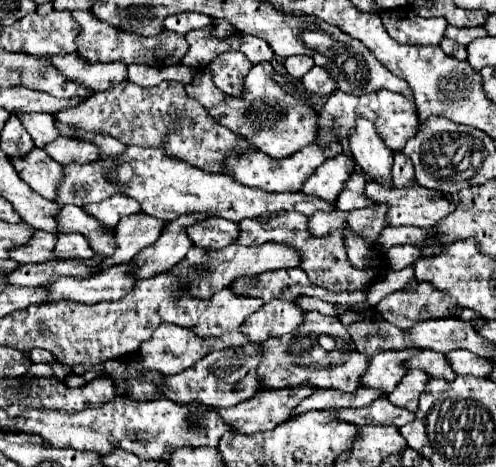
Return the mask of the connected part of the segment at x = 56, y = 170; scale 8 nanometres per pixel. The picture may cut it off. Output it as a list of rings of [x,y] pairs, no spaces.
[[[32,148],[28,156],[10,160],[12,166],[16,168],[18,176],[40,196],[46,200],[56,198],[56,188],[62,182],[62,166],[56,164],[48,154],[40,148]]]

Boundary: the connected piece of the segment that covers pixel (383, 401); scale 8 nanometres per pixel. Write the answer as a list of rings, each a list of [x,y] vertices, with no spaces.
[[[386,396],[378,398],[376,402],[364,406],[364,408],[342,408],[338,410],[338,418],[352,422],[356,426],[366,424],[392,424],[392,426],[404,426],[414,420],[414,412],[408,412],[406,408],[394,406]]]

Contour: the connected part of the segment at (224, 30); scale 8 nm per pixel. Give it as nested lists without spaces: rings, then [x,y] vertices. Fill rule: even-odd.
[[[216,20],[214,24],[216,24],[216,26],[214,26],[212,36],[216,36],[216,38],[224,40],[224,38],[228,38],[228,36],[232,36],[232,34],[234,34],[234,28],[232,28],[226,20]]]

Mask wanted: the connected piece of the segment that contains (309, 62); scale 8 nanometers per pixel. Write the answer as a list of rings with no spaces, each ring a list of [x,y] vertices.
[[[290,56],[284,60],[284,66],[292,78],[300,80],[314,66],[314,60],[310,56]]]

